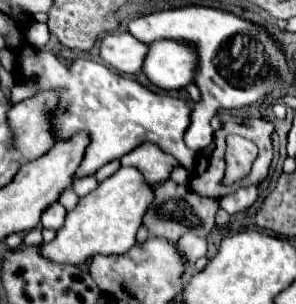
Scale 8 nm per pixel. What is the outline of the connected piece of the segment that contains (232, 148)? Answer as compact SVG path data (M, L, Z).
M229 135L226 139L226 175L222 183L242 181L250 173L257 155L258 148L252 141L238 135Z

